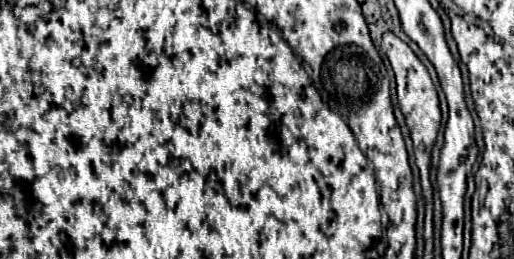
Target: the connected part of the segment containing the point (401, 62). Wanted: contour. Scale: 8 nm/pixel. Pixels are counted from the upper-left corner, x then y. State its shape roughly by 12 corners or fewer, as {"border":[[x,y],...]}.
{"border":[[392,31],[380,47],[414,141],[422,193],[440,115],[428,69]]}

